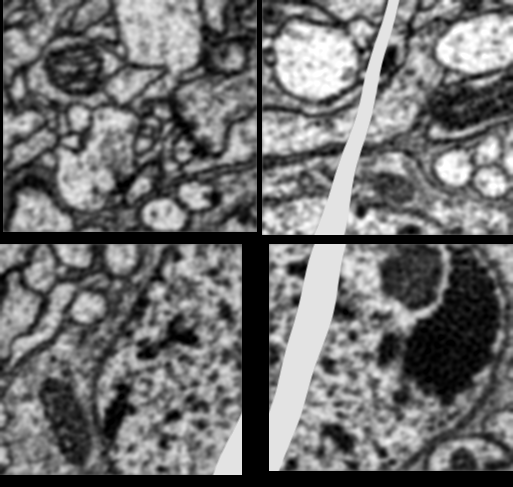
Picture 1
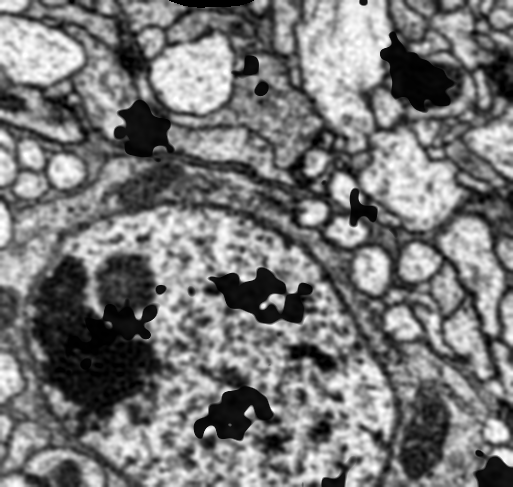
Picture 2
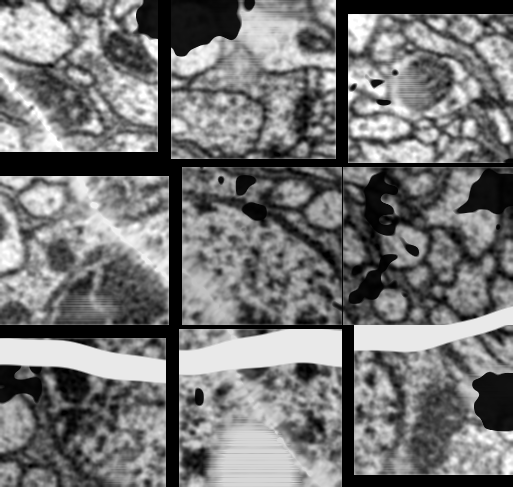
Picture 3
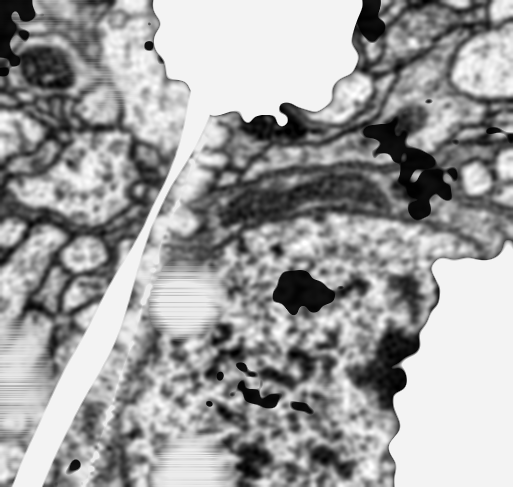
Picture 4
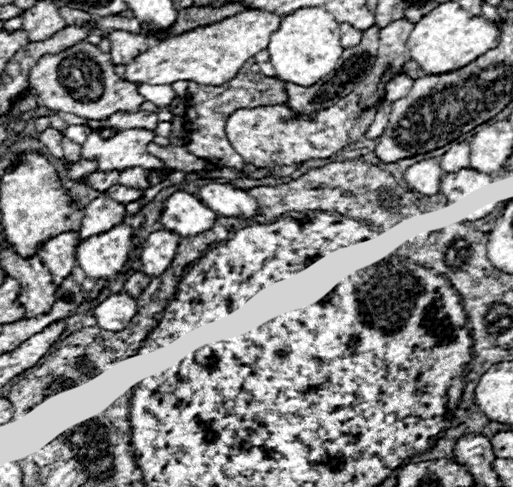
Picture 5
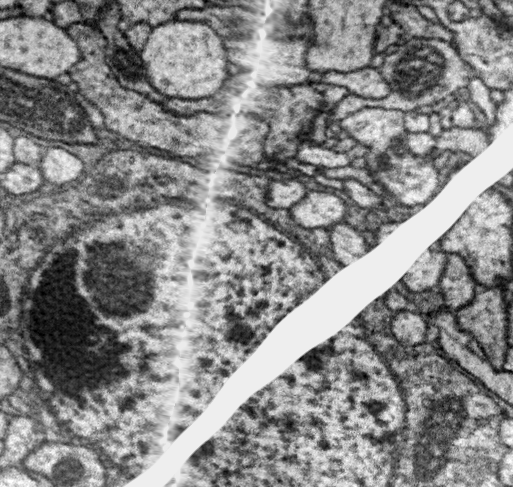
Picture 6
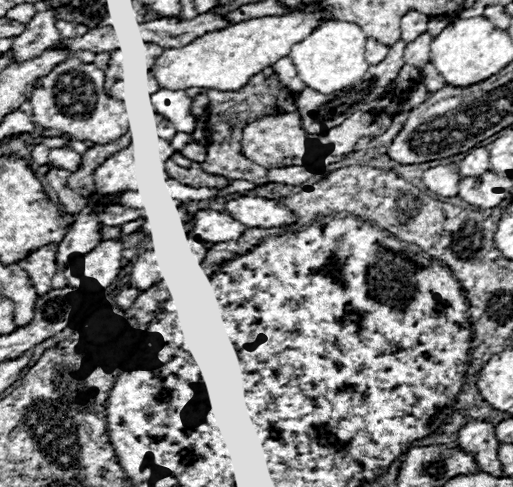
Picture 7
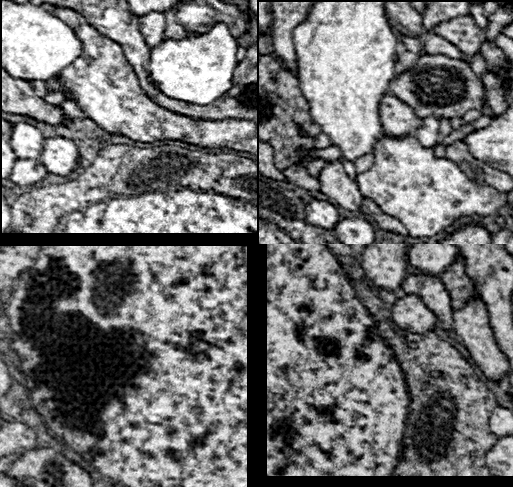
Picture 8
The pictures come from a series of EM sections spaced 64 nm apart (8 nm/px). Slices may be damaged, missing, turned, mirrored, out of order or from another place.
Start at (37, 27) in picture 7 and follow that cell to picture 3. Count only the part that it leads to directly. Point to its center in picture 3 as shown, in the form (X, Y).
(466, 28)

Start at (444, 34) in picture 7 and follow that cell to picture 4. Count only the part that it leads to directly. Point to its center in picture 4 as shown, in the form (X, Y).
(496, 65)

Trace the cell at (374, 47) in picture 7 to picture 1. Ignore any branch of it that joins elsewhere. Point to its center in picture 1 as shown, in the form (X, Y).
(361, 31)

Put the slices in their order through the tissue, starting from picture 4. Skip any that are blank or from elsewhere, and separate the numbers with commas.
4, 8, 2, 1, 6, 3, 5, 7

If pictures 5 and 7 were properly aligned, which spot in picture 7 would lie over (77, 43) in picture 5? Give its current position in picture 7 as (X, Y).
(72, 58)

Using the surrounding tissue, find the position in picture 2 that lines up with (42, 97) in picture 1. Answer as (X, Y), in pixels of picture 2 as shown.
(463, 113)

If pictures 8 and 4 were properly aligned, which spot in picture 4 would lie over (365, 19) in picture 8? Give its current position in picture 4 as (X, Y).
(129, 0)

